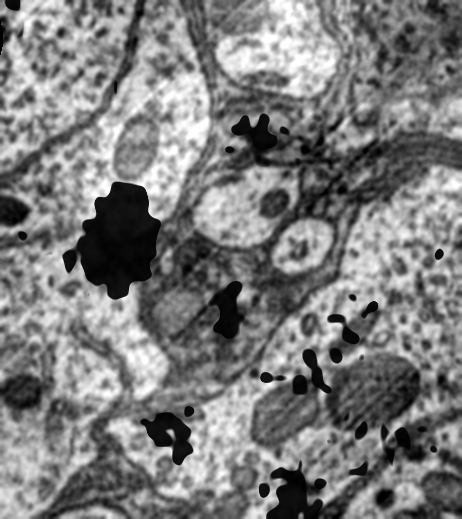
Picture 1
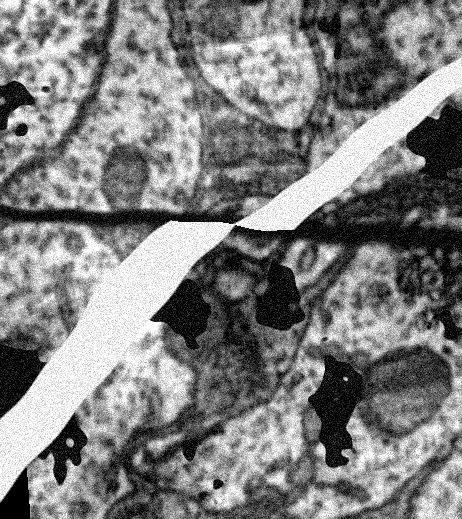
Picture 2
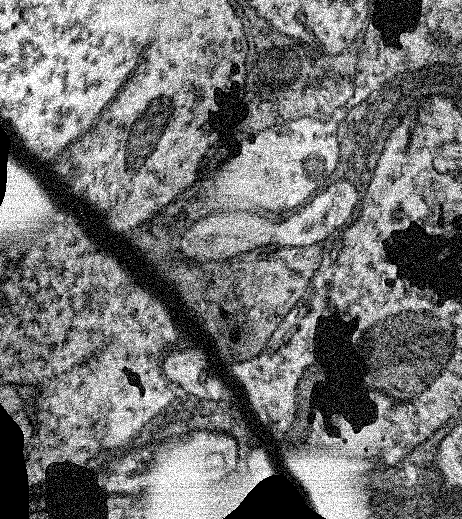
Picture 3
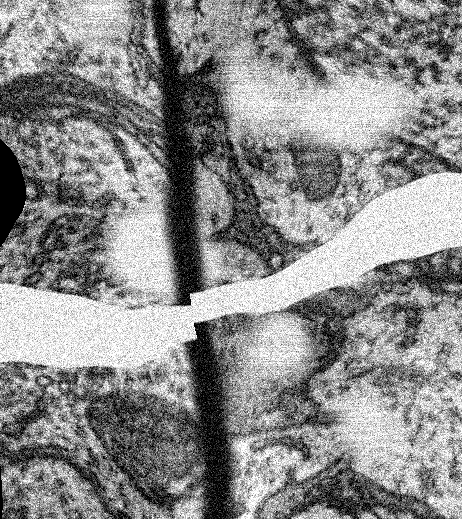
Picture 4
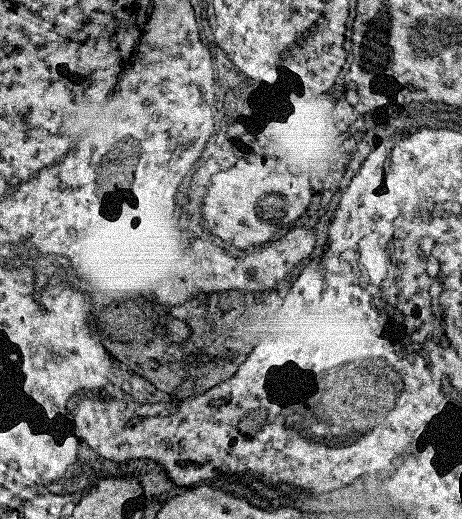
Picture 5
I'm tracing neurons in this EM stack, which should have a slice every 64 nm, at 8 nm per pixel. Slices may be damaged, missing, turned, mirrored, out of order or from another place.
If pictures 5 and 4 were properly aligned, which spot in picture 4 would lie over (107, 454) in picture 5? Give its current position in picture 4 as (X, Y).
(318, 470)

